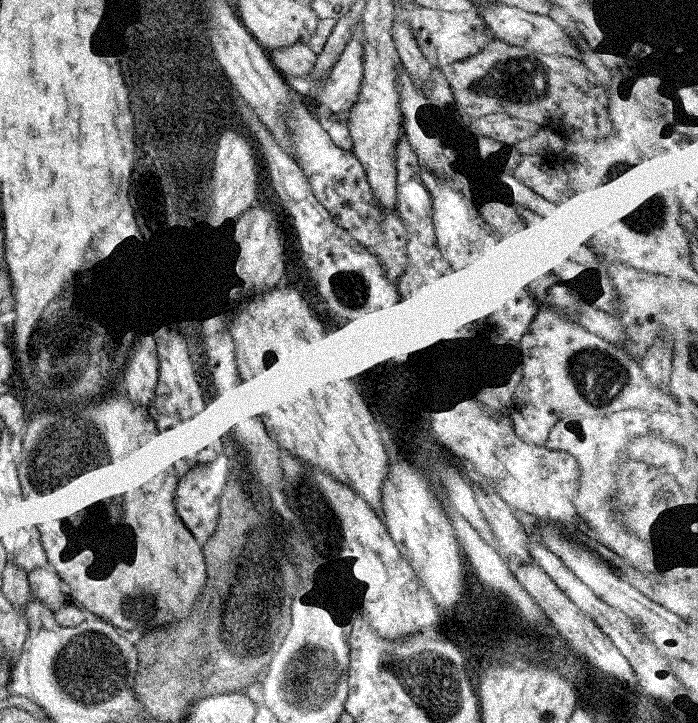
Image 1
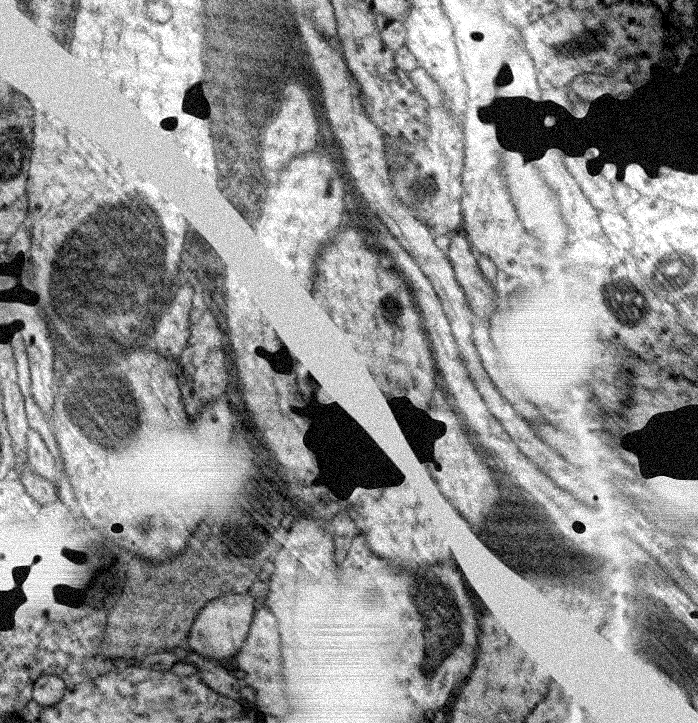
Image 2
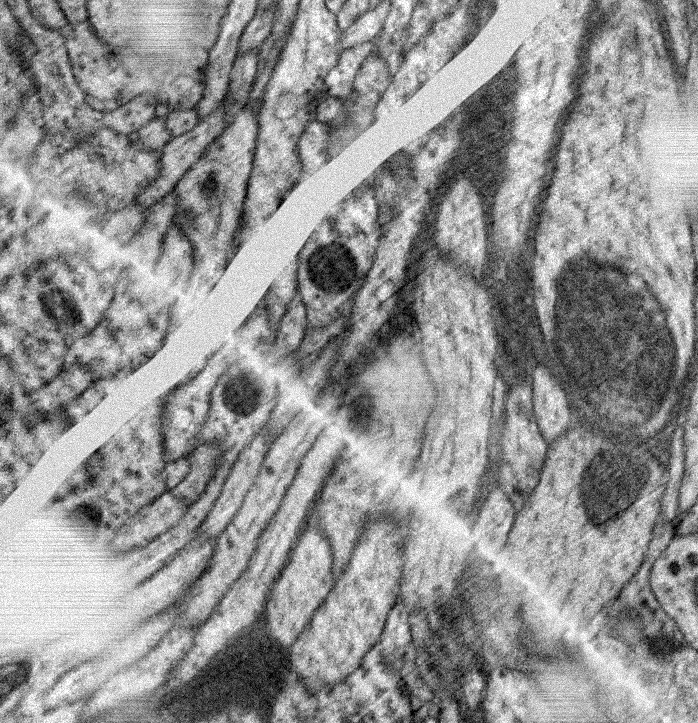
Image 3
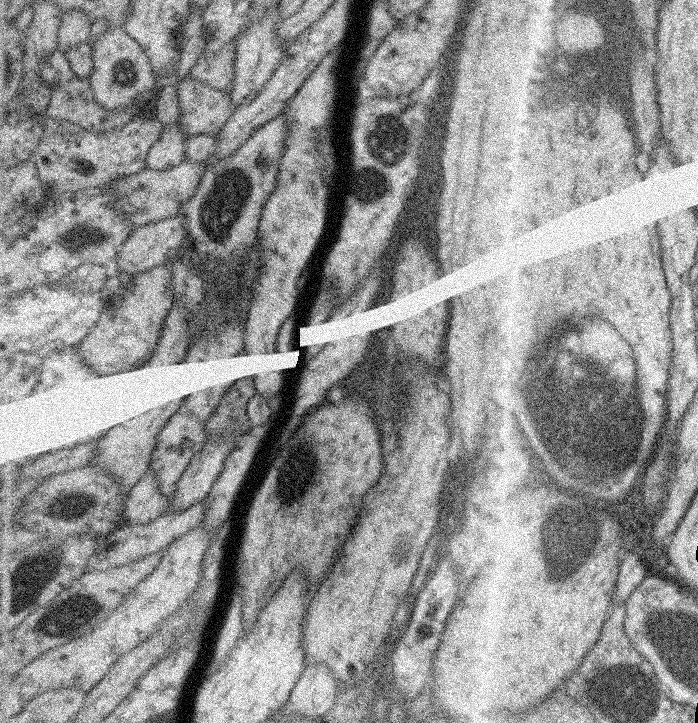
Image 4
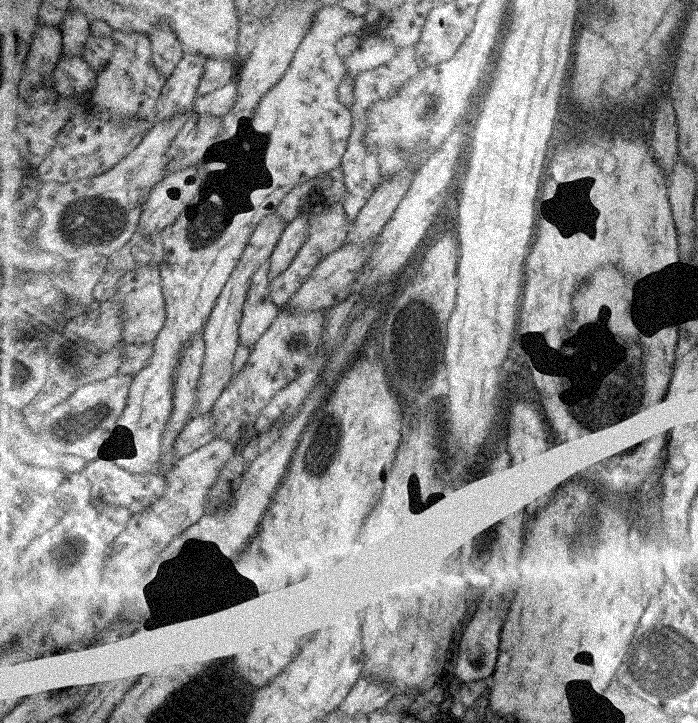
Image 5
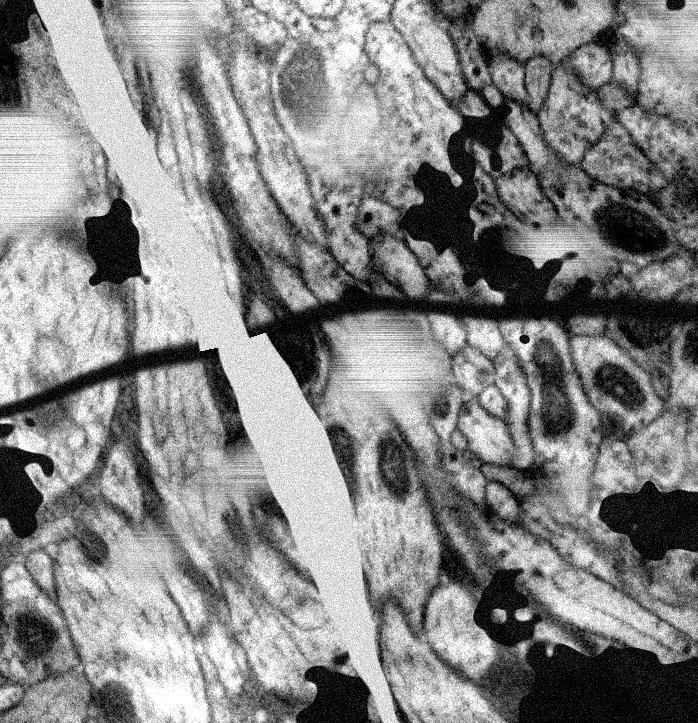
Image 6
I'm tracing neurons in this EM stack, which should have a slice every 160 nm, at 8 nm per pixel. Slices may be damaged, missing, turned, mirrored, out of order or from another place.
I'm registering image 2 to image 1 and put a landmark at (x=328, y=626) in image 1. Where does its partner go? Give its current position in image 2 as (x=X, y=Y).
(x=327, y=528)

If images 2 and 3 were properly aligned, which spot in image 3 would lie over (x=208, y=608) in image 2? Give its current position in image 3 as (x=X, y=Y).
(x=529, y=671)

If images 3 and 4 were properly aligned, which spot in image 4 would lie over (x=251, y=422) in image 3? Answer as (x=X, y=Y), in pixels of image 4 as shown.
(x=230, y=452)

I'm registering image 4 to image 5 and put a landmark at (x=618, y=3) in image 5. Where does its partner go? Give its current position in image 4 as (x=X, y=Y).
(x=594, y=24)

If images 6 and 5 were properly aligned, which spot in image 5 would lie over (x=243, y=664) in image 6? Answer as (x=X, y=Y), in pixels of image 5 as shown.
(x=442, y=684)

